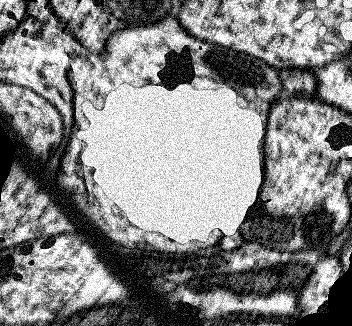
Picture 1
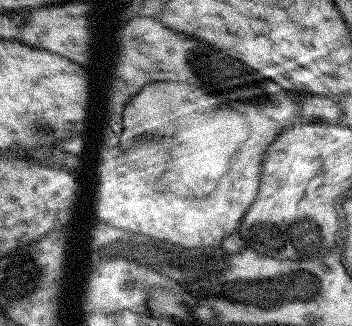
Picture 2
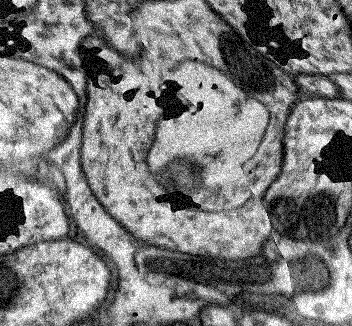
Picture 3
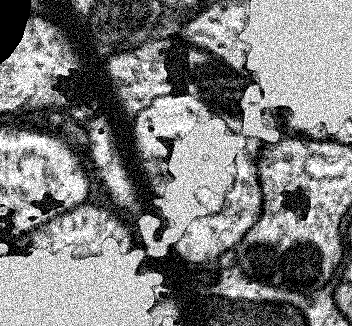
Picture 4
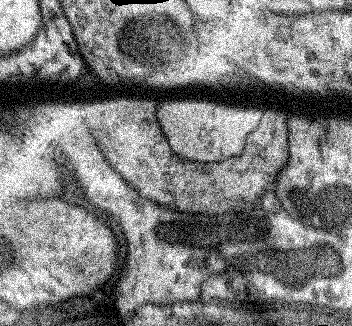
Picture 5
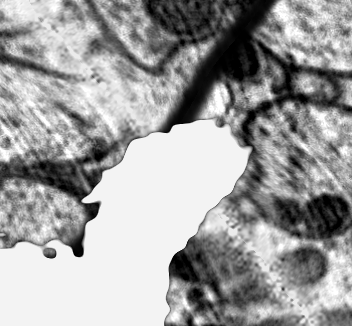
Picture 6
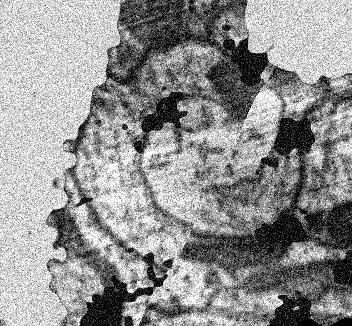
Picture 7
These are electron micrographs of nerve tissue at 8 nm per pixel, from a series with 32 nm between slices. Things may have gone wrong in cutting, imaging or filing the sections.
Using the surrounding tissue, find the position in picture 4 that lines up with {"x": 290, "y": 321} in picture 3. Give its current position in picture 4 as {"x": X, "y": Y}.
{"x": 226, "y": 323}

